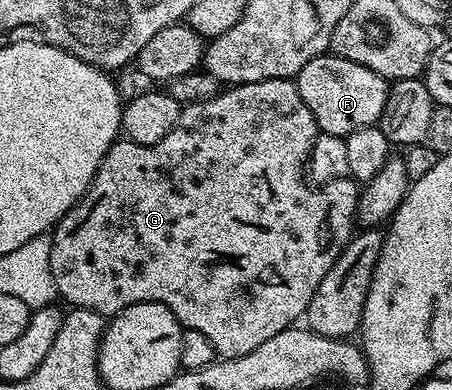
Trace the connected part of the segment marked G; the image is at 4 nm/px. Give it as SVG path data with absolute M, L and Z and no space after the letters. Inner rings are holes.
M282 77L233 85L224 88L208 101L184 104L179 110L179 118L173 131L169 131L169 135L165 135L165 139L161 139L161 143L156 145L142 145L126 139L116 140L115 144L109 147L105 159L101 159L97 175L92 179L85 195L55 224L51 233L49 267L53 271L56 294L62 300L64 297L68 306L97 311L107 319L137 303L156 301L169 307L169 311L173 311L184 329L201 331L201 335L205 335L205 339L213 343L220 358L249 355L249 351L261 347L261 343L273 339L273 335L292 328L298 322L295 320L298 317L300 320L306 314L317 287L321 287L321 279L325 279L329 267L333 267L333 263L351 240L357 225L355 208L359 202L360 186L354 180L338 177L318 187L312 187L305 176L305 166L311 156L316 136L313 111L305 107L305 99L301 99L294 80Z

